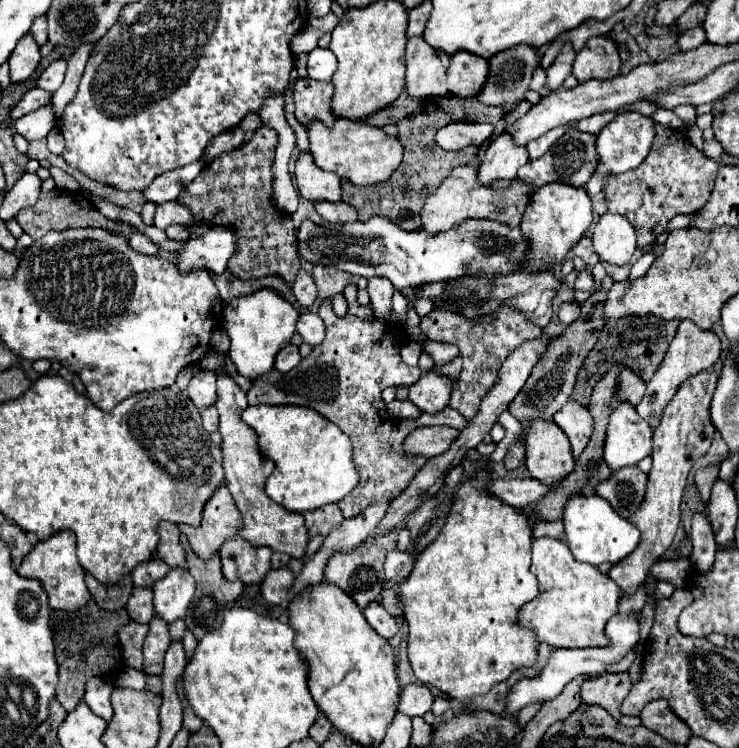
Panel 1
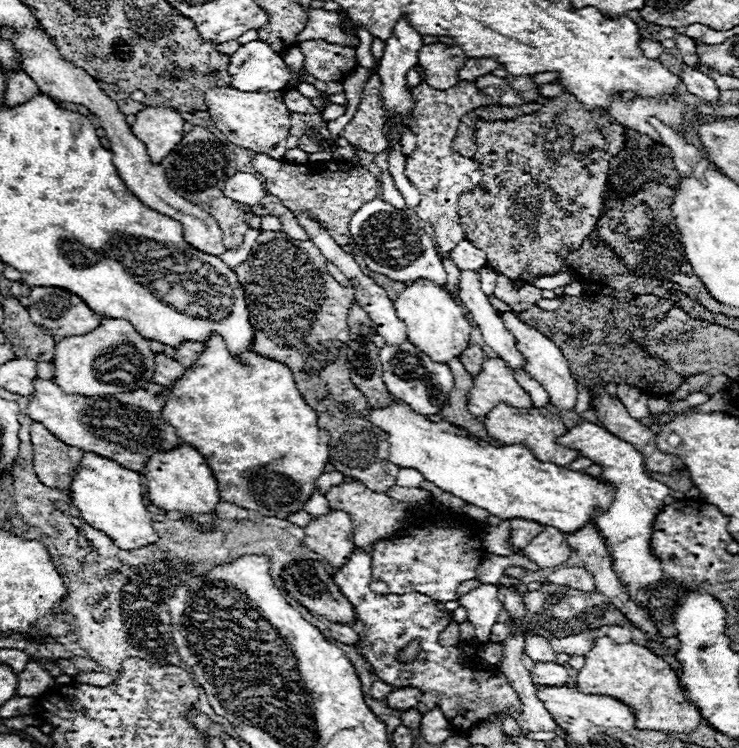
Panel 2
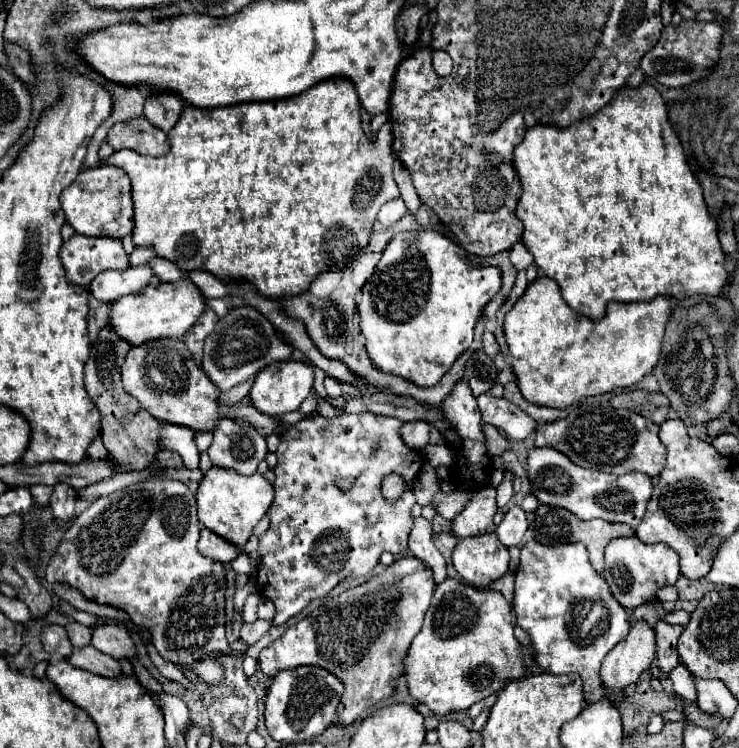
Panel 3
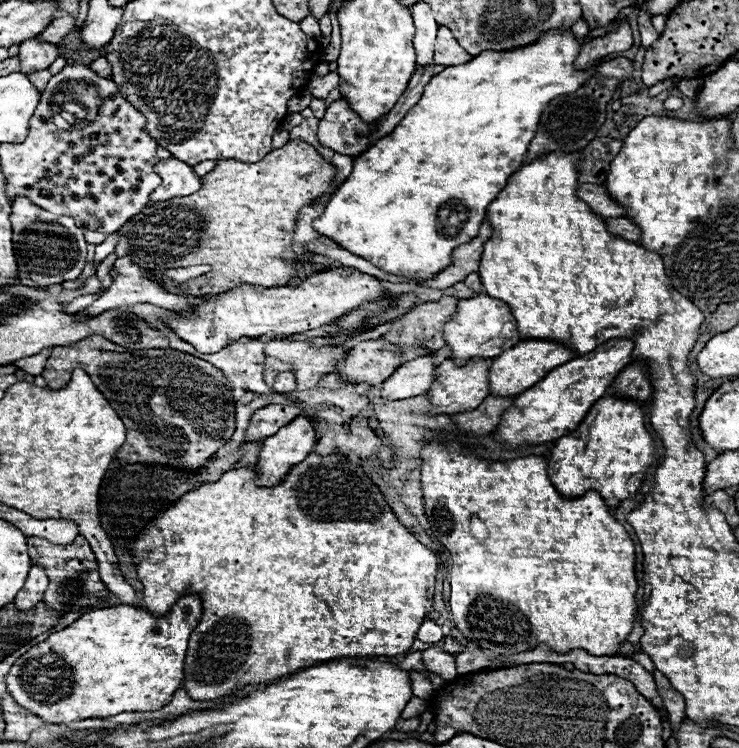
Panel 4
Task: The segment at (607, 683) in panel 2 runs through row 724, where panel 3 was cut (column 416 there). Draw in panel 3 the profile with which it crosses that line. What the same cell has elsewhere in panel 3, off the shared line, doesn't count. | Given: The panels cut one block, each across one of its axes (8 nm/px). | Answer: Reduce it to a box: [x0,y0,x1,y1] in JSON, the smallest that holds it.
[404,578,528,716]

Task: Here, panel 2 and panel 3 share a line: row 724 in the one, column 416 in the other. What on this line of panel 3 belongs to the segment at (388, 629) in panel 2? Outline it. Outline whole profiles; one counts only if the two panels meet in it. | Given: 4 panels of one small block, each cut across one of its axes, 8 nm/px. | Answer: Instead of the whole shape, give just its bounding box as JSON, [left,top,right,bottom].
[258,412,424,626]

